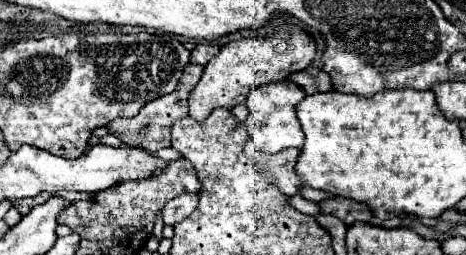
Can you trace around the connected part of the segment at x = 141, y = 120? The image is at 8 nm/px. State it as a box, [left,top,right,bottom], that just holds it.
[109,64,203,150]

